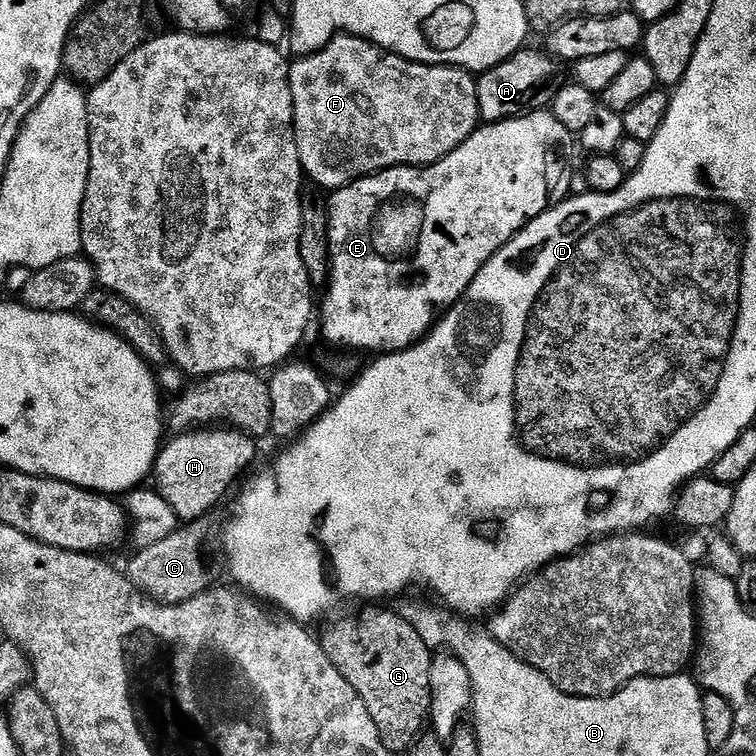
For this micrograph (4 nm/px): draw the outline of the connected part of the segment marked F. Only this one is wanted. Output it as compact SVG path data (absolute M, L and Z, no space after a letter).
M337 34L325 48L311 52L309 56L299 57L289 67L288 73L290 74L290 90L294 98L294 126L296 127L296 145L300 155L300 165L304 167L309 181L313 180L318 187L328 188L327 190L344 188L347 184L352 184L364 176L374 176L376 173L384 171L385 168L437 164L441 158L448 156L458 146L462 146L462 142L466 142L466 138L473 136L476 129L482 124L473 73L443 64L419 64L413 60L405 60L395 52L385 52L383 48L376 47L369 40L362 40L351 34Z

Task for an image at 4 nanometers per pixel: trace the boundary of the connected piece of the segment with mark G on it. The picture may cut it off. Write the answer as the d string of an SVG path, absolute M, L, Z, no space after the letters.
M380 606L365 608L368 609L357 620L340 620L325 630L324 653L334 662L338 674L354 686L358 698L366 702L366 710L370 710L370 718L378 726L384 747L389 753L404 754L420 739L430 720L430 670L434 652L396 610L383 612Z

